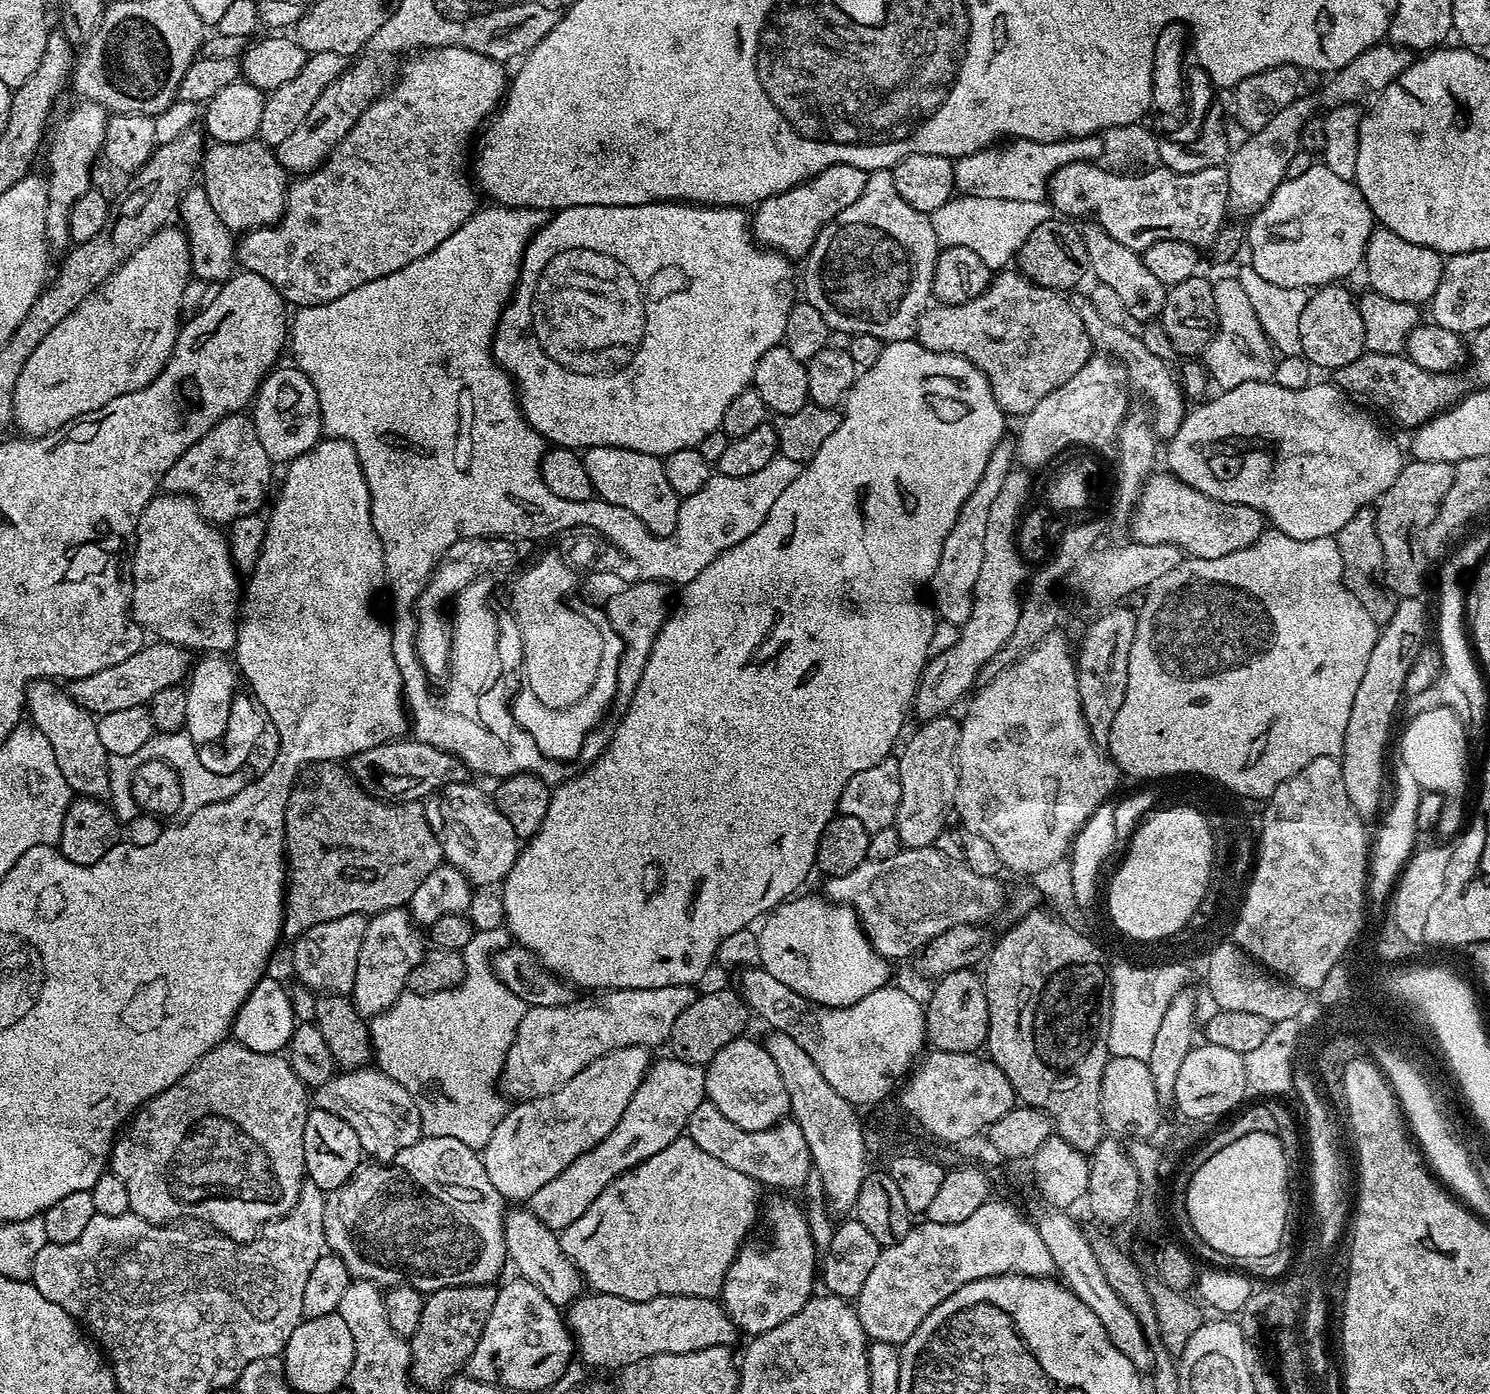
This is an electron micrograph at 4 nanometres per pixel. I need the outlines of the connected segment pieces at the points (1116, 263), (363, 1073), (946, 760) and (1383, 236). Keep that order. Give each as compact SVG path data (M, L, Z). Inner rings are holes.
M1088 223L1086 226L1083 225L1082 235L1091 275L1096 275L1095 279L1099 283L1112 287L1118 293L1118 299L1131 319L1133 316L1134 319L1140 320L1139 322L1155 321L1164 305L1168 288L1150 274L1141 253L1135 252L1130 246L1122 246L1122 242L1114 242L1114 238L1110 238L1110 234L1106 234L1106 230L1099 224Z
M372 1066L345 1071L333 1075L322 1085L314 1088L310 1096L312 1108L330 1110L330 1114L338 1114L350 1126L354 1126L354 1134L358 1134L361 1153L368 1152L373 1161L392 1162L399 1154L407 1153L414 1142L422 1135L418 1106L414 1106L414 1098L394 1078Z
M945 714L933 720L923 721L920 729L903 741L904 749L898 752L902 774L902 798L894 825L904 848L931 848L937 843L944 823L954 812L956 773L956 747L960 737L960 725L951 715Z
M1376 226L1366 242L1362 272L1368 275L1367 287L1371 291L1394 298L1394 302L1424 306L1438 290L1438 282L1442 282L1445 263L1441 253L1418 246L1418 242L1406 242L1406 238L1398 238L1388 228Z

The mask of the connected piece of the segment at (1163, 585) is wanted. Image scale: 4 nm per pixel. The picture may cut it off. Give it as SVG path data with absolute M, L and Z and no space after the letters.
M1266 530L1251 544L1234 554L1222 558L1197 560L1188 558L1164 578L1158 578L1152 587L1143 593L1144 605L1136 612L1134 646L1130 646L1126 694L1122 698L1122 710L1110 726L1106 741L1107 751L1125 777L1141 776L1148 782L1151 776L1174 777L1184 767L1199 772L1211 773L1220 780L1230 782L1232 788L1250 790L1254 794L1270 794L1276 789L1272 780L1279 783L1285 776L1298 774L1302 766L1323 756L1339 757L1344 749L1346 722L1350 722L1350 706L1354 706L1354 694L1358 694L1358 682L1366 674L1366 662L1370 662L1370 650L1378 635L1378 625L1362 610L1358 598L1350 594L1344 585L1342 554L1331 536L1299 540L1275 530Z

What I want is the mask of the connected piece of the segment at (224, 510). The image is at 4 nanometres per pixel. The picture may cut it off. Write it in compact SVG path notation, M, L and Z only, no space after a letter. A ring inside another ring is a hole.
M229 414L223 416L202 439L194 442L194 446L190 446L190 450L186 450L186 454L182 454L182 458L178 458L170 470L166 470L162 488L168 494L191 496L207 520L217 526L230 526L238 518L253 515L259 509L256 507L263 502L268 483L272 480L272 468L274 461L268 457L266 450L262 450L251 419L244 414Z

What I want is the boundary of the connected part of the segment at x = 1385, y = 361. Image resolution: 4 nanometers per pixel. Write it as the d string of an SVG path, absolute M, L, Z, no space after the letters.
M1365 351L1364 355L1354 358L1354 362L1335 369L1334 376L1336 387L1347 392L1349 397L1360 402L1368 399L1373 409L1381 408L1390 419L1397 420L1407 430L1415 430L1440 412L1445 412L1466 392L1456 372L1422 370L1422 366L1404 354L1391 356Z

